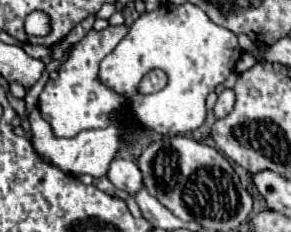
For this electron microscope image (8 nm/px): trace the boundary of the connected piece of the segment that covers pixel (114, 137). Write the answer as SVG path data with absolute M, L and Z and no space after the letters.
M34 109L30 113L30 131L32 131L32 147L34 153L44 161L50 163L58 169L62 169L68 175L92 175L92 177L102 177L106 175L114 155L118 153L118 149L124 147L122 141L122 125L120 123L112 123L104 129L88 129L88 131L80 131L76 137L56 137L52 133L52 127L48 125L48 121L42 119L40 111Z

